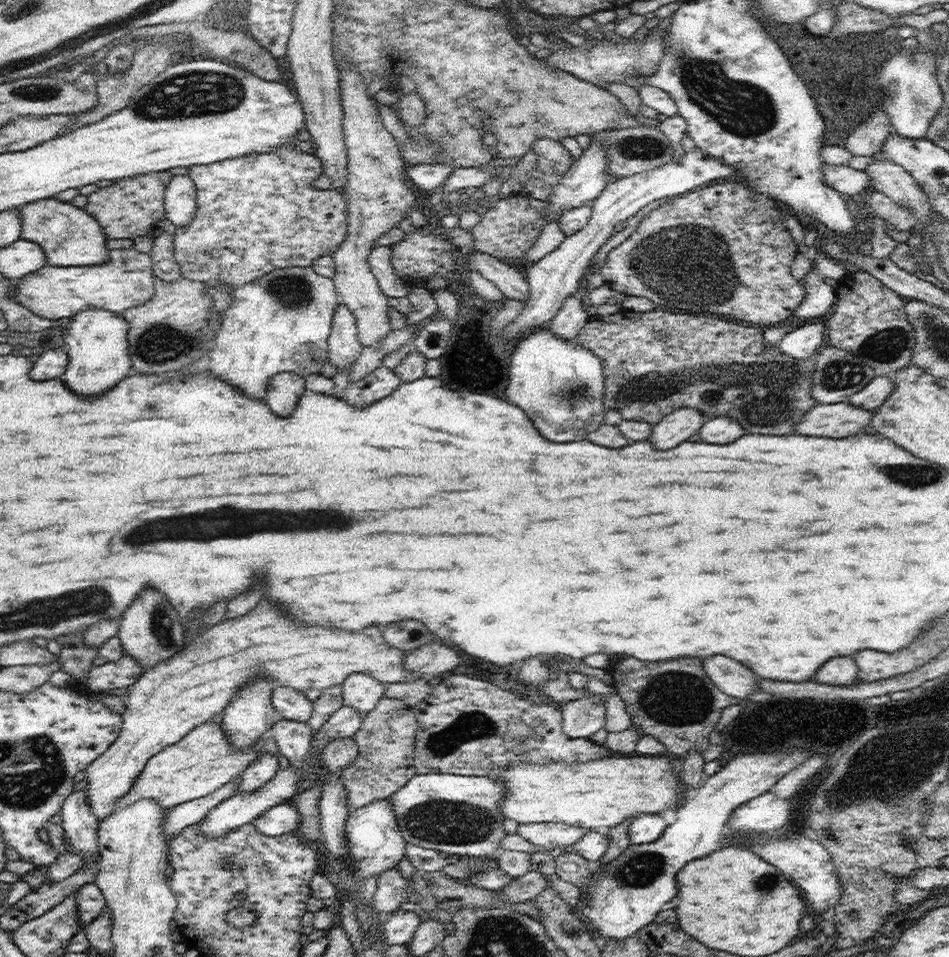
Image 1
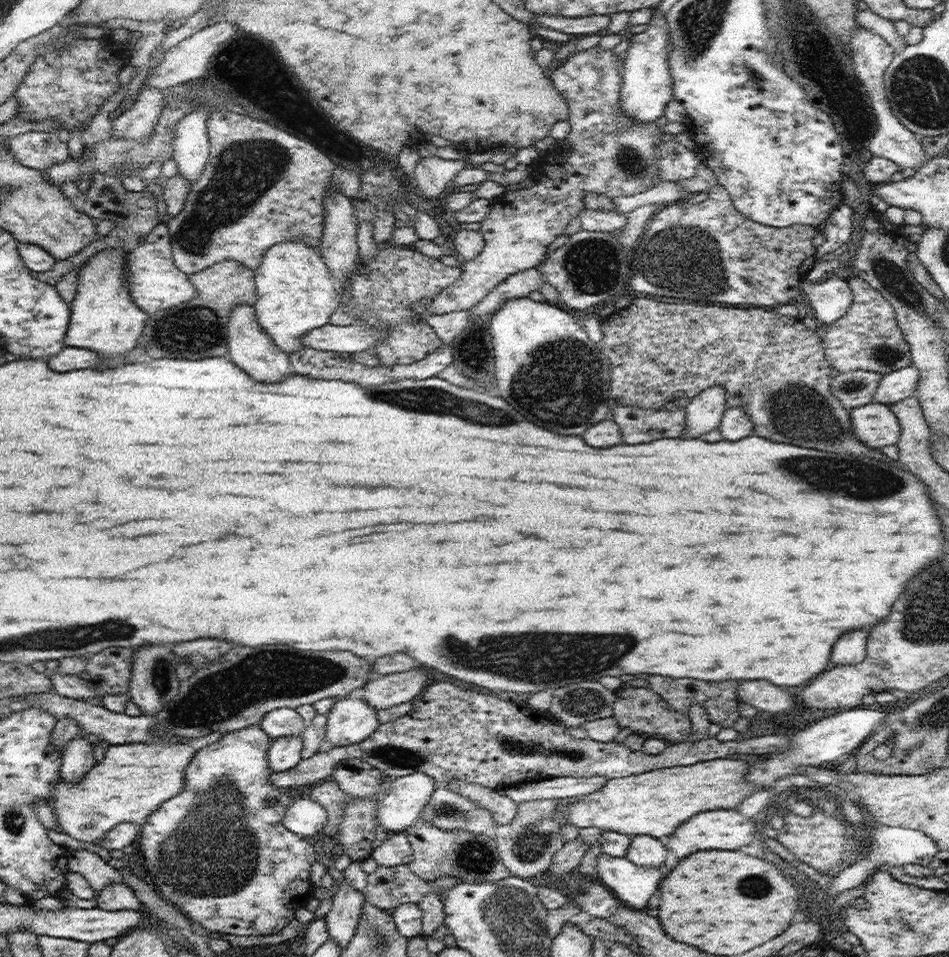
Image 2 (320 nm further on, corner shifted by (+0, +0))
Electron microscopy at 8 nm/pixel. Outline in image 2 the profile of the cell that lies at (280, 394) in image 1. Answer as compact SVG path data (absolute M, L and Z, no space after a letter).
M237 304L231 308L227 326L227 357L234 361L255 381L265 383L282 382L291 372L289 354L283 351L274 339L259 325L255 308L249 304Z

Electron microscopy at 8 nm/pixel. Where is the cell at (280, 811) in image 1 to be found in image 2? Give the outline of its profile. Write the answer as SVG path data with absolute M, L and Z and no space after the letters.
M310 798L298 799L287 808L283 823L290 832L316 840L327 824L327 812Z

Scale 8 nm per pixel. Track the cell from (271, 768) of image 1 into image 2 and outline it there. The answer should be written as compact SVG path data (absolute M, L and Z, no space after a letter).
M300 735L278 737L268 749L268 768L274 773L290 770L300 761L303 740Z

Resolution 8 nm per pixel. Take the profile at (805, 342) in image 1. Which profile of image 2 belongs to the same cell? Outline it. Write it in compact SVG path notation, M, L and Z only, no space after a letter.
M832 277L824 282L811 283L803 279L800 285L802 297L810 301L815 317L822 326L828 326L842 318L852 304L852 290L848 278Z

